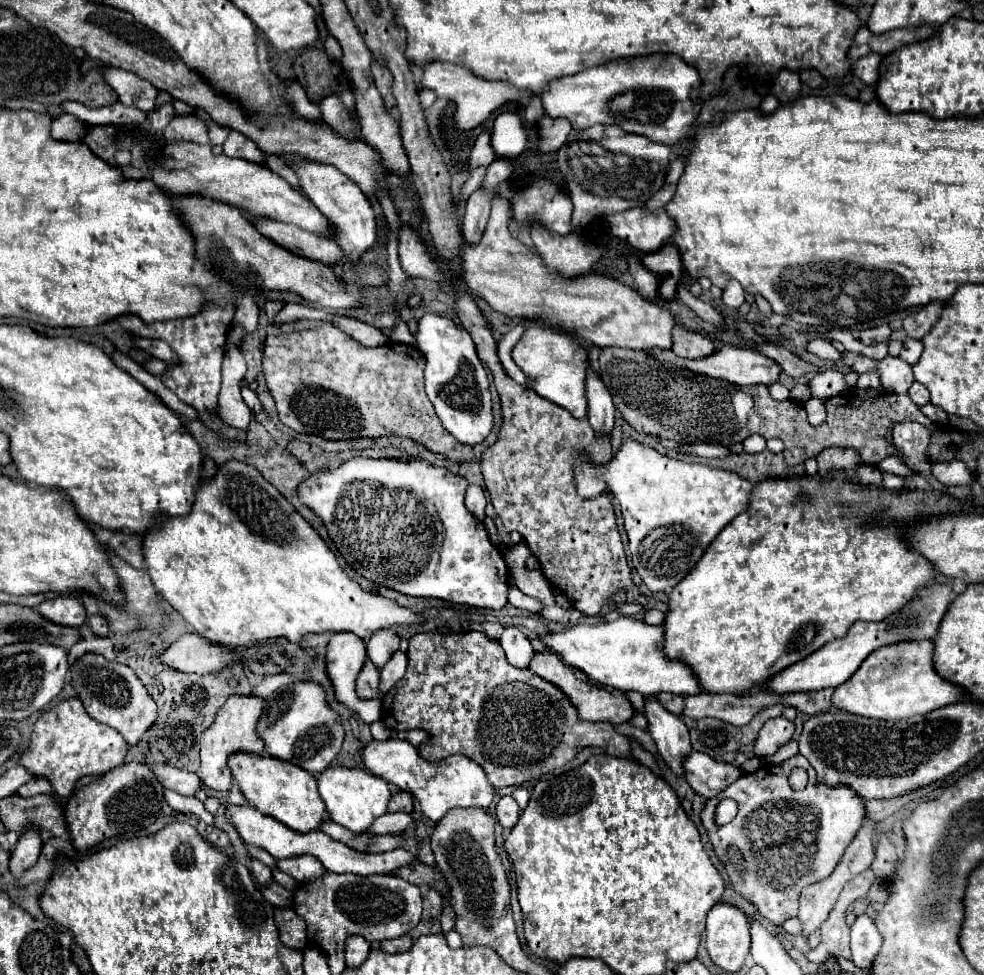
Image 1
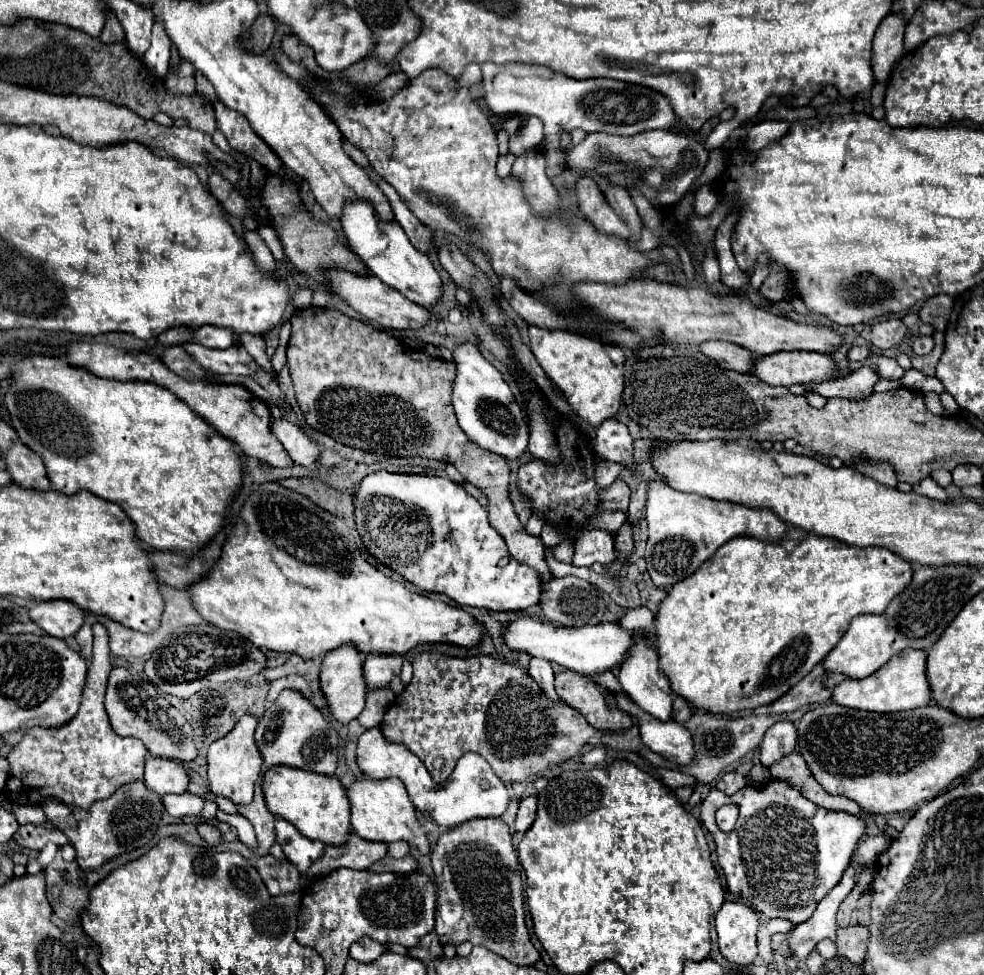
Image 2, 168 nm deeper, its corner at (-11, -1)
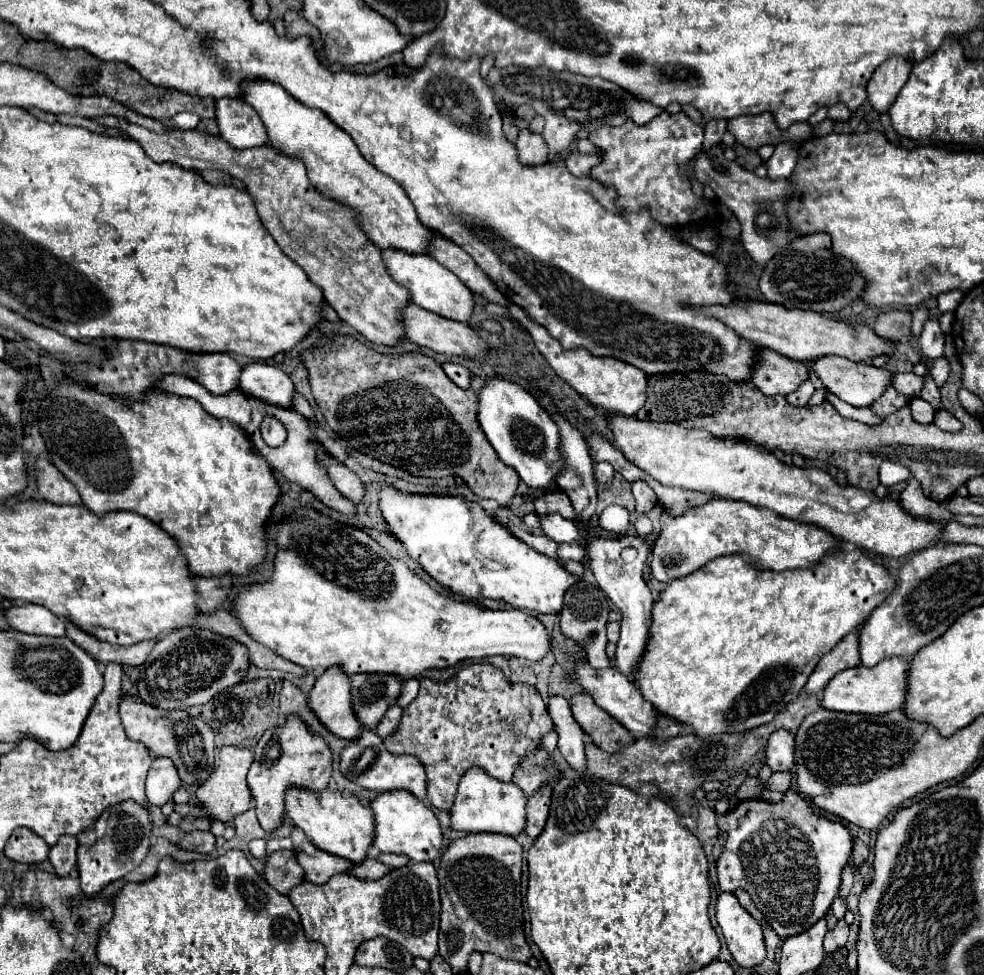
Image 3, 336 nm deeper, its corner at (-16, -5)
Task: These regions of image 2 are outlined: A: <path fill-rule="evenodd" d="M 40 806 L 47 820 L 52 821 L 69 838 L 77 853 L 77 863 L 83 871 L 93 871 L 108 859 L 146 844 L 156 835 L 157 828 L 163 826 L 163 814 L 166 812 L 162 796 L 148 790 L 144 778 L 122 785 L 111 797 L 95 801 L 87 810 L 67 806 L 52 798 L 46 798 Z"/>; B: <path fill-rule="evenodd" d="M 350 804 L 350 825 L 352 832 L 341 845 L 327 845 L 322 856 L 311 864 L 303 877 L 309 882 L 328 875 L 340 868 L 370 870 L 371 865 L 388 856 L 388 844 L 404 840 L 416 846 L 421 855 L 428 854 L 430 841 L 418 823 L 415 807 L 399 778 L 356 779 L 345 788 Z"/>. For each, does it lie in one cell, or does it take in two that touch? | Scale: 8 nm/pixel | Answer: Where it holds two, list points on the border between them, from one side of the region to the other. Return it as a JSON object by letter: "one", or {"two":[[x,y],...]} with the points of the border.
{"A":"one","B":{"two":[[352,832],[368,841],[384,841],[388,843]]}}

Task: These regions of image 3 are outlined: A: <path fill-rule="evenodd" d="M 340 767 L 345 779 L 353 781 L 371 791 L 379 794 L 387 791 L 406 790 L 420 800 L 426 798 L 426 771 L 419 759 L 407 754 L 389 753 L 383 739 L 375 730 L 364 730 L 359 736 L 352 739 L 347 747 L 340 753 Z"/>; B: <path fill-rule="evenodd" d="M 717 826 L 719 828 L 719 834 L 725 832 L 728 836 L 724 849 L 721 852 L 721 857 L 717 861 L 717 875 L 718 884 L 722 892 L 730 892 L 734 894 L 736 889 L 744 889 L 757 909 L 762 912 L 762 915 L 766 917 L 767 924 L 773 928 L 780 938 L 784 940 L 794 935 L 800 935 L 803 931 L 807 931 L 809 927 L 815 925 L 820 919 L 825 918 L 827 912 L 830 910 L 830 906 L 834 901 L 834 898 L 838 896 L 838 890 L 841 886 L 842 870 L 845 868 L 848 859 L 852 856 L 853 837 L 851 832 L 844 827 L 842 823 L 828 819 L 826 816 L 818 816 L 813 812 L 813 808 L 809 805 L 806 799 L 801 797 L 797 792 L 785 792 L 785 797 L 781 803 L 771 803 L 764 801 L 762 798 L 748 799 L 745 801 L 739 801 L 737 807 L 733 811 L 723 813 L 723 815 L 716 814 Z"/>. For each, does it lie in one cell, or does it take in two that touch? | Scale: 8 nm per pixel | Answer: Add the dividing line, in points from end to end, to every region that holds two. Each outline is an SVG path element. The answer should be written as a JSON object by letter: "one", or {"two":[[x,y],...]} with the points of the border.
{"A":"one","B":"one"}

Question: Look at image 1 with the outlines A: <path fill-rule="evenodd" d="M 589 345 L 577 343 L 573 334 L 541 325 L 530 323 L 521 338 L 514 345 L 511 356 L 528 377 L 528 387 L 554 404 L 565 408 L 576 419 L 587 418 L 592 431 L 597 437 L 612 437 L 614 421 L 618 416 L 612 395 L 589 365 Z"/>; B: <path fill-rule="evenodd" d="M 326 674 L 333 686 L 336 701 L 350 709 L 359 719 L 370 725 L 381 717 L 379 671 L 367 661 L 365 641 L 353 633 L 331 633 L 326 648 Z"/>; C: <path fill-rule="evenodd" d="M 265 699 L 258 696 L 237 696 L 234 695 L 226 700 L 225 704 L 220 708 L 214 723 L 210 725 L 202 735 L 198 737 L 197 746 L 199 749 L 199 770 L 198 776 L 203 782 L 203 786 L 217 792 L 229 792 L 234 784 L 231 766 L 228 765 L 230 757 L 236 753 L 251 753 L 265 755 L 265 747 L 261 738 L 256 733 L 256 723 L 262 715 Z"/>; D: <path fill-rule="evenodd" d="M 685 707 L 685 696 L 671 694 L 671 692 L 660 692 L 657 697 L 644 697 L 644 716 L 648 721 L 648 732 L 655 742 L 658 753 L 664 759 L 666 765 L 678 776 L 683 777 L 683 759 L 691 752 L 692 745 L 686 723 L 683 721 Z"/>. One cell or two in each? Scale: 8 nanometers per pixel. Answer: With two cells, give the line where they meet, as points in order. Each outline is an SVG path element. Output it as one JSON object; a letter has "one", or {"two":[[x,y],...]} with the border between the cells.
{"A":{"two":[[589,365],[586,368],[585,379],[587,417]]},"B":{"two":[[367,661],[361,667],[355,679],[355,693],[366,699],[379,698]]},"C":"one","D":{"two":[[657,697],[669,711],[681,716]]}}

